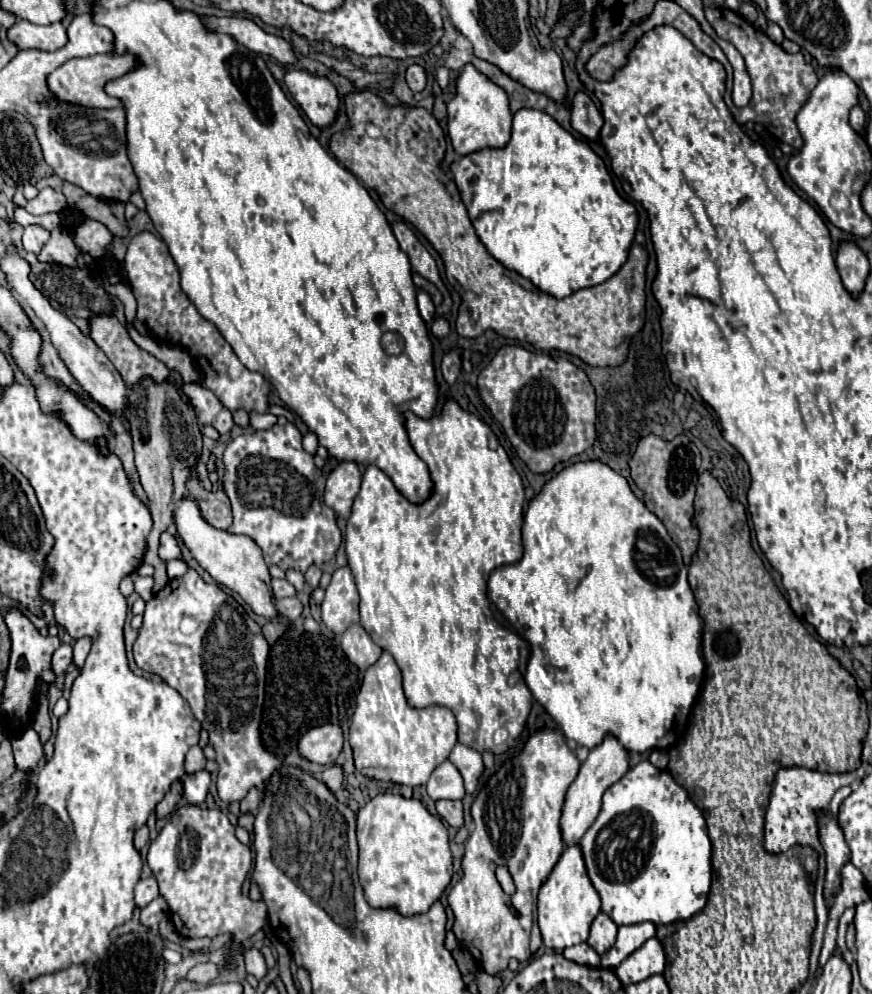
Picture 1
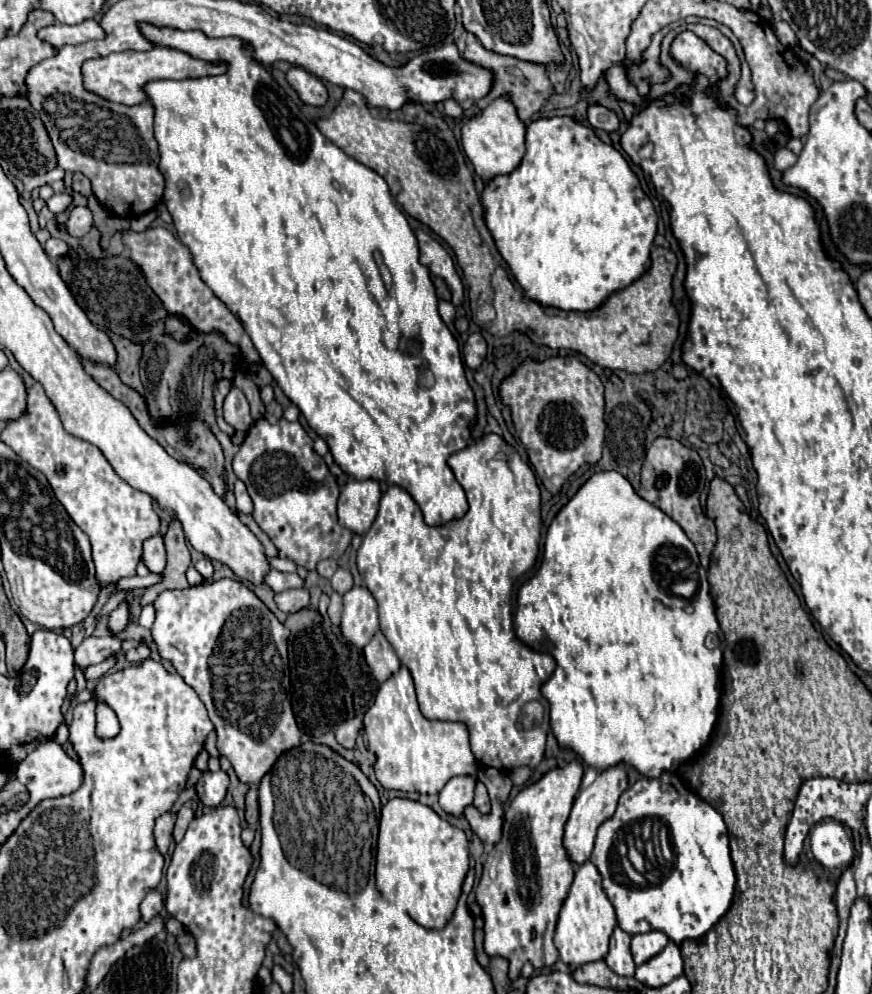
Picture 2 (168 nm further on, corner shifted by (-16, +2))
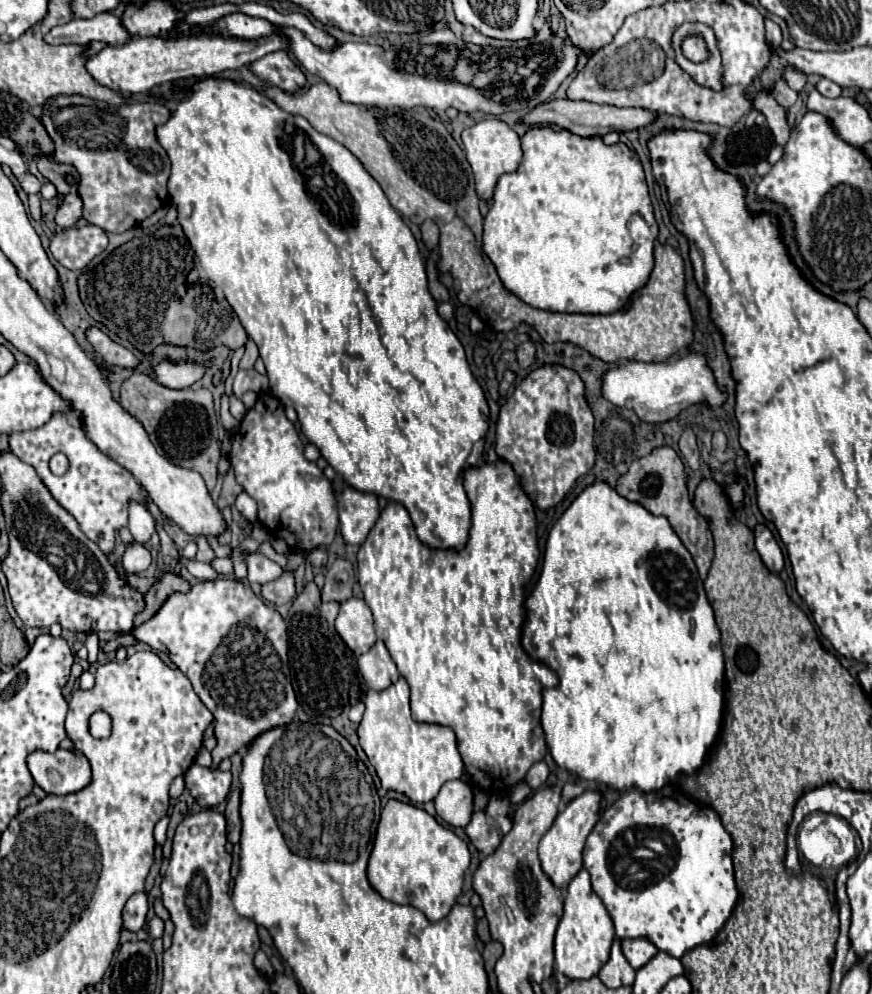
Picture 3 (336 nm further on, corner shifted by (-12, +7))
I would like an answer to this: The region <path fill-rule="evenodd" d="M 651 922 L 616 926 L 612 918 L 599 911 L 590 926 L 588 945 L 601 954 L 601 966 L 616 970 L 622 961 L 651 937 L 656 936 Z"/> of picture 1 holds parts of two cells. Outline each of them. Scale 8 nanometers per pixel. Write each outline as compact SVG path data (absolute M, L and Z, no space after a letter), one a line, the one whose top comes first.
M599 911L590 926L588 945L596 950L599 954L604 954L605 950L610 949L614 945L617 937L618 926L612 921L612 918Z
M651 922L618 926L614 945L601 954L601 966L616 970L622 961L651 937L656 936L656 927Z

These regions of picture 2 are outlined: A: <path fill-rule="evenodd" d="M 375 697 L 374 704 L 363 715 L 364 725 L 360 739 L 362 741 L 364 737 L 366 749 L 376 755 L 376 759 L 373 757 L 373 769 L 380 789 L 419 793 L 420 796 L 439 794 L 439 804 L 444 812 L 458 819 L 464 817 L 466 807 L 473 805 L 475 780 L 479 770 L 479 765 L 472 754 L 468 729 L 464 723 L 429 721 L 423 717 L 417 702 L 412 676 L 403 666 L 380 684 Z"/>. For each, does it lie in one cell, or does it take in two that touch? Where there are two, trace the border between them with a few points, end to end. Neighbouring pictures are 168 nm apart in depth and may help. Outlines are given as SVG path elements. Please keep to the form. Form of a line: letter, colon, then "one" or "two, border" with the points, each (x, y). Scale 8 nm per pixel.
A: two, border (475, 779), (468, 775), (454, 776), (439, 791), (439, 794)

